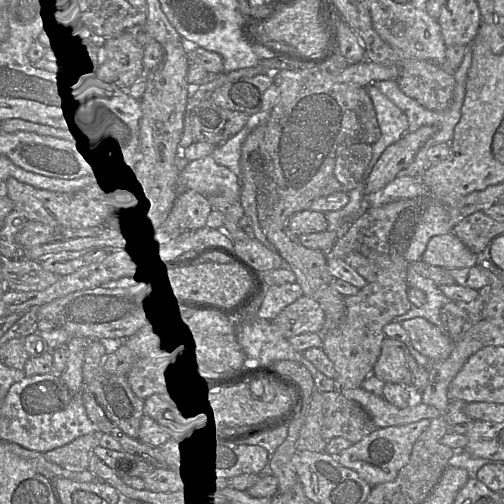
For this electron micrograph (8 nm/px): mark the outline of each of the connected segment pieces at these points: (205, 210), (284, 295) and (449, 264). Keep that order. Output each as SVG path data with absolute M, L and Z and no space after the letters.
M191 189L184 190L169 216L169 230L194 230L206 227L212 207L206 196Z
M297 283L281 286L265 286L264 290L264 300L257 316L268 321L273 320L285 307L303 295Z
M453 233L432 237L421 261L444 269L476 266L477 255L471 252Z

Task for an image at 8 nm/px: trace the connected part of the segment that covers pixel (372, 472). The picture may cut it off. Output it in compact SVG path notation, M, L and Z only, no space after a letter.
M422 419L411 424L378 428L339 455L332 456L336 457L340 465L357 472L371 487L393 481L408 464L416 440L429 427L430 422L430 419Z

